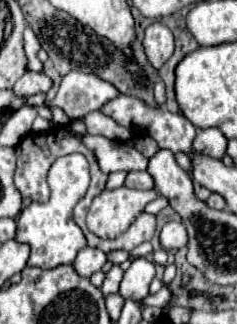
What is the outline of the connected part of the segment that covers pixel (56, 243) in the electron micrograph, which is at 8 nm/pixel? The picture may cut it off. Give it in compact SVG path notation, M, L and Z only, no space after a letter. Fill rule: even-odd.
M67 154L53 162L49 170L51 198L45 204L31 202L17 218L17 240L31 246L29 266L55 268L61 264L73 264L77 254L87 246L81 228L71 218L73 206L83 198L89 186L89 164L83 154Z

